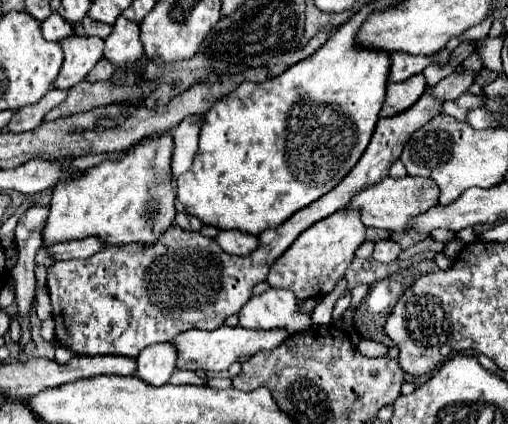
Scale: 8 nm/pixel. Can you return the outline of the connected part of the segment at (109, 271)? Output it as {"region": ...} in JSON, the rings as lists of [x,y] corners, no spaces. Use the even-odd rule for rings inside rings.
{"region":[[[427,86],[423,96],[409,108],[389,118],[379,118],[375,126],[375,134],[371,138],[371,146],[367,146],[367,154],[363,154],[363,162],[347,174],[347,182],[339,182],[327,198],[319,198],[319,202],[313,202],[307,206],[307,210],[295,212],[283,226],[277,226],[275,230],[267,230],[259,236],[259,248],[249,256],[233,256],[221,250],[221,246],[213,240],[203,236],[201,232],[183,230],[179,226],[171,226],[163,236],[151,244],[125,244],[125,246],[109,246],[95,254],[93,258],[85,260],[65,260],[55,262],[51,268],[47,268],[47,290],[51,296],[51,308],[53,308],[53,320],[55,320],[55,338],[57,344],[69,348],[73,354],[79,356],[95,356],[95,354],[119,354],[119,356],[139,356],[139,352],[155,342],[171,342],[175,336],[179,336],[185,330],[199,328],[199,330],[215,330],[223,326],[223,322],[237,314],[243,304],[251,298],[255,284],[263,282],[267,278],[267,272],[271,264],[297,240],[297,236],[307,230],[311,224],[327,218],[329,214],[345,208],[355,194],[365,190],[367,186],[377,184],[383,180],[395,160],[399,160],[401,150],[407,142],[407,138],[417,132],[421,126],[425,126],[431,118],[441,114],[443,100],[439,100],[433,90],[433,86]]]}

